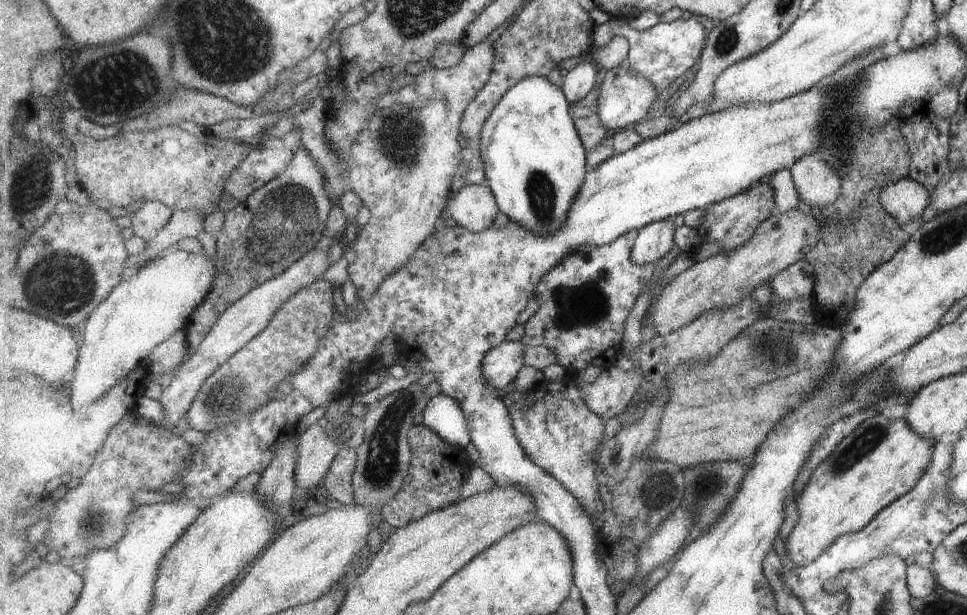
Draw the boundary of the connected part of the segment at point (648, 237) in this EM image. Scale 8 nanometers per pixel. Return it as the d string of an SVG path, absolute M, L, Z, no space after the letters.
M673 219L657 221L638 230L638 239L632 248L632 261L636 265L655 264L675 248Z

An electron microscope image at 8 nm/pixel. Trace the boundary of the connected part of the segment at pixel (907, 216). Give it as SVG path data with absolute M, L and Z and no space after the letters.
M908 176L892 185L883 187L878 194L883 210L891 215L899 226L925 220L930 204L930 192Z

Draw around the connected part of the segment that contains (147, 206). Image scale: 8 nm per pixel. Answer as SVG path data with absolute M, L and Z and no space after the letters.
M147 201L131 217L134 236L144 241L153 240L174 215L174 210L161 201Z

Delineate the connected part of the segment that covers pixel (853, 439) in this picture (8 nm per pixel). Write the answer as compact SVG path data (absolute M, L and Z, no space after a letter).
M881 414L864 420L853 432L840 440L835 448L814 468L806 487L794 498L797 519L788 534L787 544L779 546L780 552L787 546L787 554L797 567L806 567L814 562L835 539L860 531L888 504L909 492L931 458L933 441L925 441L917 436L902 419L891 420Z

